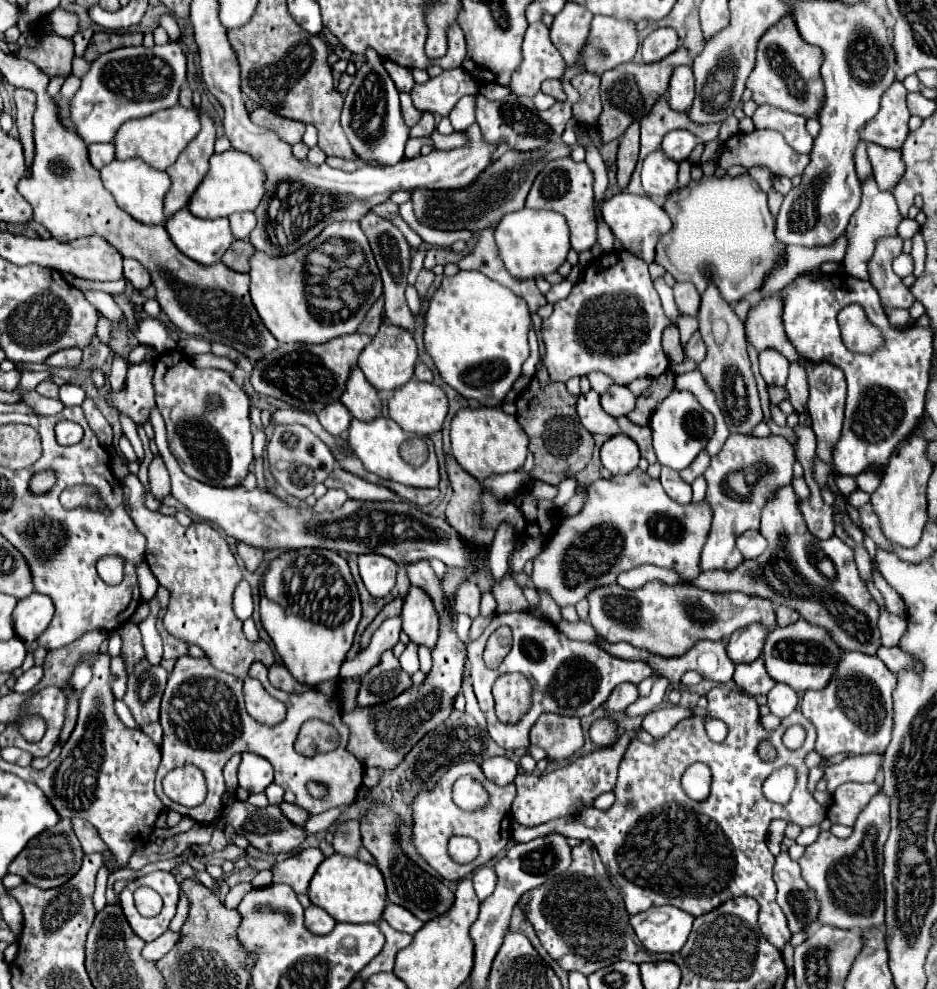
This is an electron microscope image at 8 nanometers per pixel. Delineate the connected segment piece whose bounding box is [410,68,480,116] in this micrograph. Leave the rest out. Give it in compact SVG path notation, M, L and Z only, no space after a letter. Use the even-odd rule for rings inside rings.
M454 68L428 80L426 84L414 84L410 96L418 110L448 116L462 96L476 94L478 90L480 84L466 70Z

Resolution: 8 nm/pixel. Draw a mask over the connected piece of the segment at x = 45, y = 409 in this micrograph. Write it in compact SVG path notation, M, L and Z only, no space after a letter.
M30 390L30 392L20 392L22 396L22 402L26 406L30 406L36 414L40 416L52 416L52 414L58 414L62 412L62 402L60 400L50 400L50 398L44 398L40 396L36 390Z

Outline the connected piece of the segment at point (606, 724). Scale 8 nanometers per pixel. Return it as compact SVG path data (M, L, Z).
M602 718L602 720L596 720L590 728L590 738L594 744L598 746L610 746L618 740L618 734L616 734L616 724L608 718Z

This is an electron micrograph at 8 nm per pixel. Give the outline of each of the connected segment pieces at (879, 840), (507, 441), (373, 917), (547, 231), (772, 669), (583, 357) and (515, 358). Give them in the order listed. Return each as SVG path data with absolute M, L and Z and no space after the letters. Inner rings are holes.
M880 790L868 806L860 812L850 838L840 840L832 832L820 832L818 840L810 844L800 858L802 878L818 892L822 912L818 920L834 928L866 930L884 924L884 888L882 888L882 848L890 832L890 798Z
M462 408L452 420L452 454L456 462L476 480L486 480L492 474L520 470L528 454L528 436L516 424L516 416L508 416L502 408Z
M342 854L324 858L310 882L308 896L312 904L324 908L336 922L380 922L386 906L386 888L380 870L374 864Z
M522 208L518 212L506 214L496 228L496 244L500 256L512 276L518 278L540 278L544 274L556 272L560 264L566 262L570 250L570 232L562 214L550 210L530 210Z
M800 618L790 626L774 628L764 646L764 662L766 670L776 682L784 682L792 686L796 692L806 690L822 690L830 682L832 674L836 672L836 666L842 658L844 650L834 642L834 638L826 632L826 628L820 628L816 624L810 624L808 620Z
M626 248L594 258L574 284L572 292L554 304L554 314L542 322L546 344L544 366L552 382L568 382L592 370L608 374L616 384L628 386L634 378L656 378L666 372L662 332L670 326L660 298L652 286L648 264ZM618 350L630 350L620 354Z
M460 270L456 276L444 278L440 288L432 294L424 312L424 322L424 350L436 364L442 380L464 398L474 398L484 406L500 406L504 396L512 390L512 384L518 380L524 360L530 356L530 314L526 302L510 288L482 276L482 272Z

